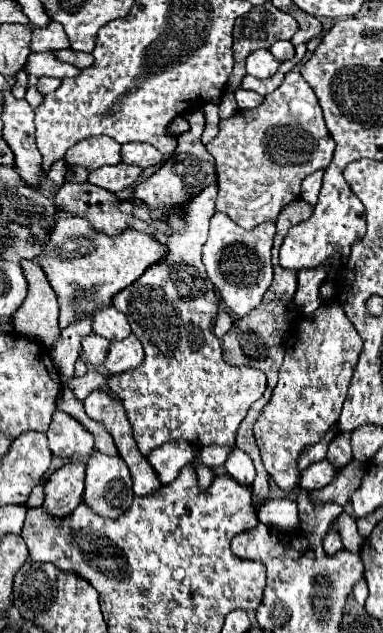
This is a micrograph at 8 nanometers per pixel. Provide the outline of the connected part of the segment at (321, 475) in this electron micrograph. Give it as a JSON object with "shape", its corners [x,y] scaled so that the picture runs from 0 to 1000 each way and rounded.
{"shape":[[[851,725],[815,731],[809,738],[799,738],[783,750],[783,769],[789,773],[841,773],[851,769],[877,750],[877,738],[862,735]]]}

